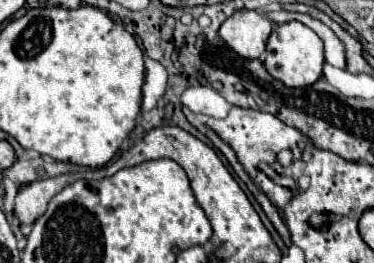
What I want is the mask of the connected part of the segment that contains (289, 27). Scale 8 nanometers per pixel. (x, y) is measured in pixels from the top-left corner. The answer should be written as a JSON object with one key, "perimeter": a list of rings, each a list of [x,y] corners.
{"perimeter":[[[288,21],[272,29],[266,41],[266,59],[264,59],[264,67],[272,77],[280,79],[286,87],[306,87],[322,77],[322,65],[324,65],[324,45],[310,27],[306,27],[300,21]]]}

